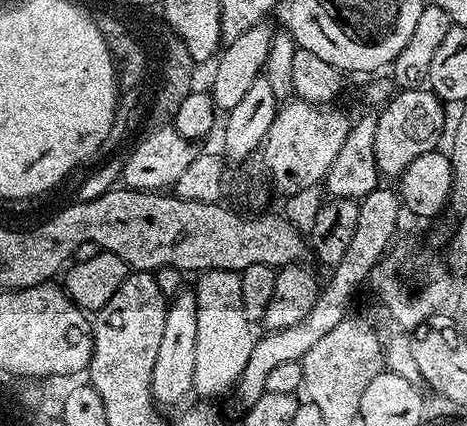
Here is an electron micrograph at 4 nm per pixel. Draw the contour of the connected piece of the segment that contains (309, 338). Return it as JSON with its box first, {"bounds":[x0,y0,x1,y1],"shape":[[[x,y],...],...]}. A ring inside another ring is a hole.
{"bounds":[235,189,403,405],"shape":[[[378,189],[360,200],[361,208],[359,209],[359,221],[355,224],[355,233],[349,242],[347,253],[343,261],[339,261],[337,267],[332,268],[329,280],[324,280],[320,288],[315,305],[311,313],[299,321],[299,325],[282,327],[280,331],[265,333],[265,336],[258,338],[251,349],[251,357],[247,357],[245,371],[241,375],[241,381],[235,388],[235,395],[242,399],[245,405],[259,401],[259,397],[264,393],[267,385],[267,376],[271,374],[271,369],[275,365],[283,365],[283,361],[299,361],[319,341],[319,337],[327,337],[335,325],[339,325],[347,317],[345,311],[349,307],[349,298],[357,291],[357,286],[364,284],[373,271],[381,256],[389,250],[394,242],[393,234],[397,231],[397,222],[403,216],[401,200],[396,190]]]}

